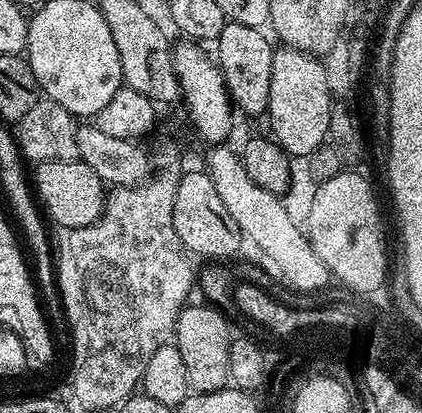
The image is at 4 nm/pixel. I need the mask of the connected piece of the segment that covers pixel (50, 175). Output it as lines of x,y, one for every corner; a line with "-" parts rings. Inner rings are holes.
81,159
76,161
40,161
32,169
32,189
44,210
45,216
63,230
79,229
82,225
91,225
97,217
102,216
106,207
108,189
-
34,169
34,173
33,173
-
50,217
51,219
50,219

